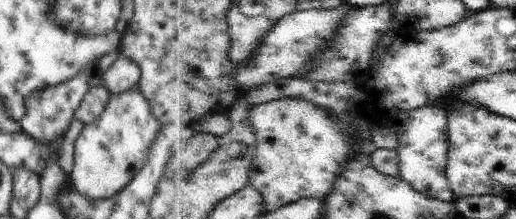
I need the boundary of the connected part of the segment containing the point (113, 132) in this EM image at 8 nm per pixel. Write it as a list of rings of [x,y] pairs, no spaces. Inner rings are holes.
[[[138,84],[121,94],[112,94],[102,115],[95,122],[85,125],[74,143],[74,168],[69,175],[72,189],[88,199],[108,199],[124,189],[145,166],[146,151],[152,147],[162,126],[152,113],[147,99],[140,93]]]

